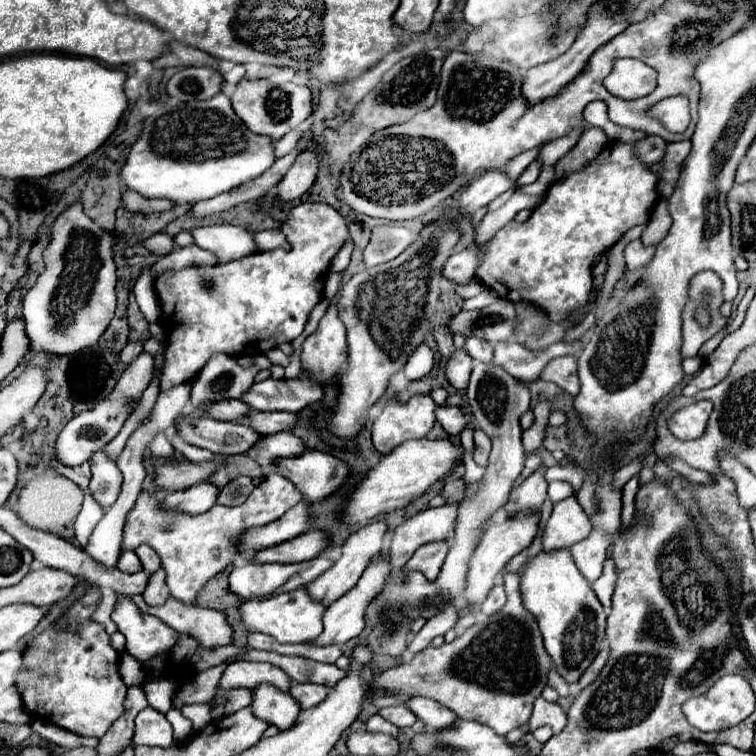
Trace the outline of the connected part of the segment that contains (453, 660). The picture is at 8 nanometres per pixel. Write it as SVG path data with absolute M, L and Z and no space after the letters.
M504 572L504 588L508 594L506 606L498 614L490 616L486 622L478 622L470 626L462 636L458 636L450 644L444 644L440 648L430 646L418 652L410 662L396 666L392 670L386 670L382 674L374 674L368 680L368 686L370 686L368 696L372 698L372 704L376 704L378 708L386 708L396 704L406 704L410 696L426 696L454 710L458 718L482 722L500 736L506 736L510 730L528 724L532 714L532 704L546 688L546 676L552 668L552 658L544 650L544 642L538 630L536 618L522 606L520 574Z

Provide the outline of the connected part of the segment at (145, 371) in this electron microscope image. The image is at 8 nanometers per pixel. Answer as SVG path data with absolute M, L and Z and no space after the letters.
M142 352L122 374L122 378L118 380L116 388L92 410L86 410L78 416L74 416L60 432L58 440L56 440L56 458L60 464L76 468L82 462L90 460L90 454L94 450L104 448L122 428L122 424L126 422L126 418L130 416L130 412L134 410L134 404L140 400L142 392L148 388L150 380L152 380L152 368L154 368L154 358L148 352Z

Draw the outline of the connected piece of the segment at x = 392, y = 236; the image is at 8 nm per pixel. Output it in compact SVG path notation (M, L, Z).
M376 226L370 244L364 248L366 268L394 260L414 242L414 234L404 226Z

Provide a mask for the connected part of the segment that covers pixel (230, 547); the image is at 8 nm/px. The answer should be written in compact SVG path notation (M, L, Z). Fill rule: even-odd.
M278 472L262 476L260 484L252 490L252 494L244 504L234 508L214 504L208 512L196 516L164 508L162 494L140 492L134 508L126 516L122 550L134 550L142 542L154 546L154 550L162 558L162 566L166 568L168 574L166 582L170 594L186 606L196 606L196 596L200 588L212 576L216 576L216 572L222 572L226 566L238 562L240 558L246 562L252 560L252 554L240 550L240 536L250 528L266 526L278 520L286 510L290 510L300 500L302 500L300 490Z

